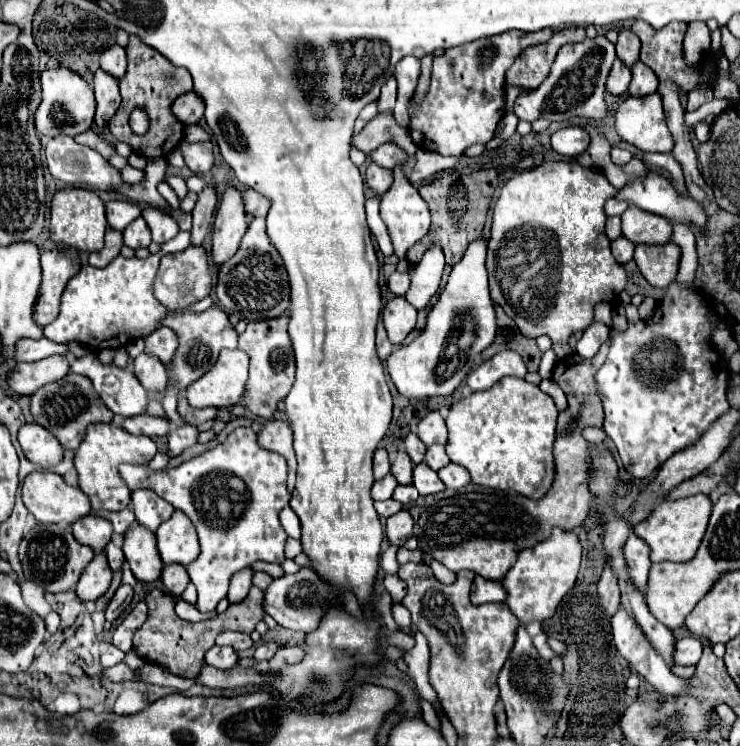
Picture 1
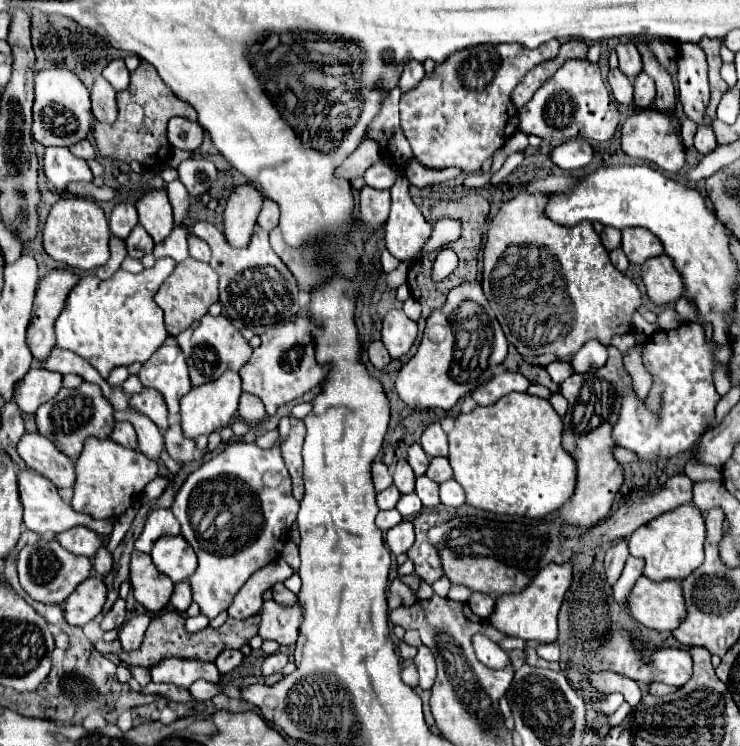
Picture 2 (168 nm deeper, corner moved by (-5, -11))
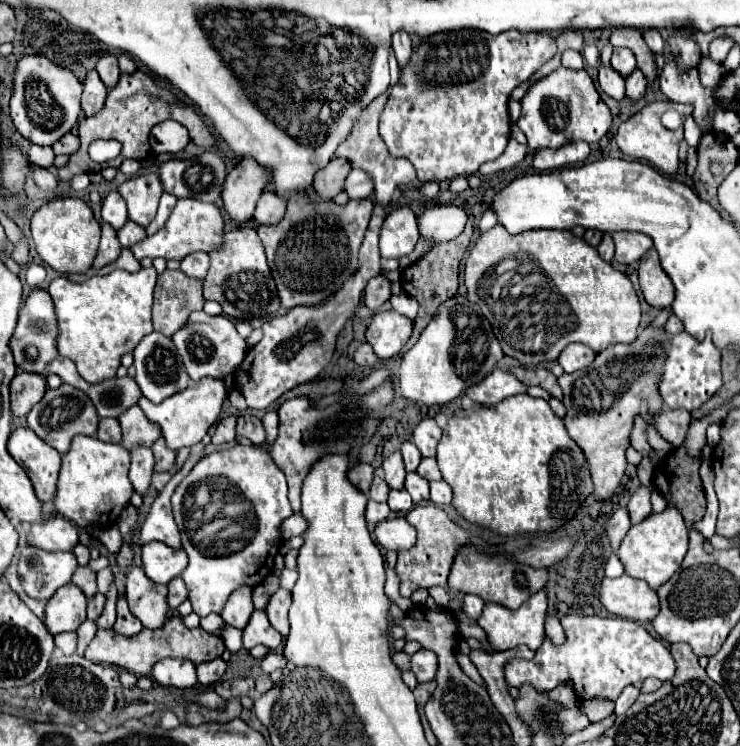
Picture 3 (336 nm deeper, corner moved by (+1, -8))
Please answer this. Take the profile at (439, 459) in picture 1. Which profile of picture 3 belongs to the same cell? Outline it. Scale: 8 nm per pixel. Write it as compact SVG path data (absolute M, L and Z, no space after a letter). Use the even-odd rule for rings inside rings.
M423 458L417 468L417 474L421 474L425 480L441 480L441 470L435 458Z

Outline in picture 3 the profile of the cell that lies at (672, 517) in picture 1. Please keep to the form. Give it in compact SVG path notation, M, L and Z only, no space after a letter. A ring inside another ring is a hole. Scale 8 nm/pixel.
M665 508L663 512L649 514L643 522L631 526L627 536L623 538L621 548L617 550L617 556L625 564L625 572L629 576L641 578L651 588L657 590L673 576L673 572L677 572L687 550L689 550L689 528L681 512L677 512L677 508Z

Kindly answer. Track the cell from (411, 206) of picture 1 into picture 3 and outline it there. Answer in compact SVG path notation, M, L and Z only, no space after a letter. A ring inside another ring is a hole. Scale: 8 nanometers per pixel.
M401 206L387 214L381 226L379 248L383 258L401 258L407 256L419 240L417 216L411 208Z

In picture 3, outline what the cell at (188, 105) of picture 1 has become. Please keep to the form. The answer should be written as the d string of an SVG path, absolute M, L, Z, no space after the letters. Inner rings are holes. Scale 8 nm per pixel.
M167 120L157 124L151 130L151 148L155 154L163 154L163 152L171 152L177 154L181 152L191 140L189 140L189 132L185 126L181 126L179 122Z

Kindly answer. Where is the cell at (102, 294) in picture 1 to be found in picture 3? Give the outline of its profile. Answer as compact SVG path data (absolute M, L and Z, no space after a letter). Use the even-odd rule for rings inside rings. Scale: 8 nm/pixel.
M141 268L135 274L125 270L115 270L105 276L91 276L85 282L71 282L59 276L51 282L49 294L55 302L57 316L57 350L61 356L71 358L77 364L79 374L97 384L101 380L113 378L121 366L121 356L133 352L143 336L153 332L151 322L151 302L153 288L157 280L157 270Z

